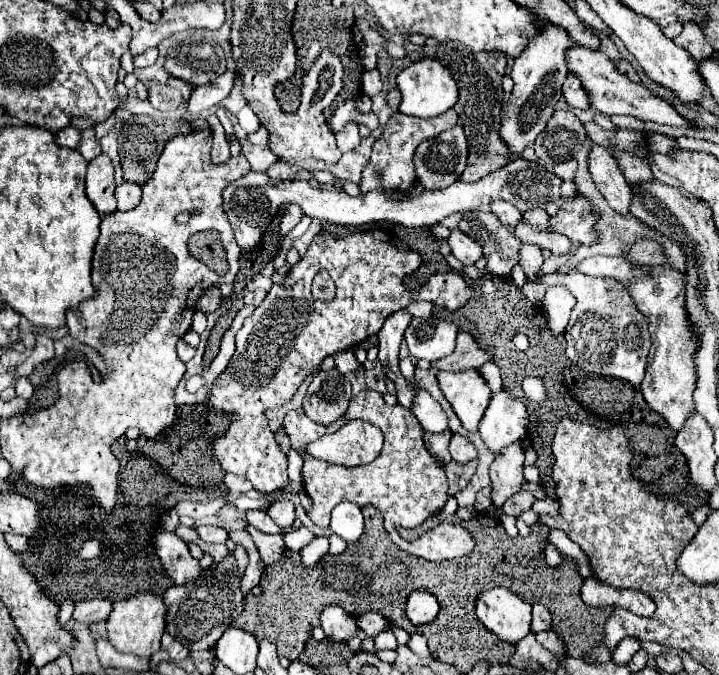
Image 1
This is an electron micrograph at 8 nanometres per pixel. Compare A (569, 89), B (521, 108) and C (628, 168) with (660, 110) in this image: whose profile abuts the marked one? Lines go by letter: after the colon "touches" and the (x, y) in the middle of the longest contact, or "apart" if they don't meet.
A: touches (582, 87)
B: touches (565, 59)
C: apart

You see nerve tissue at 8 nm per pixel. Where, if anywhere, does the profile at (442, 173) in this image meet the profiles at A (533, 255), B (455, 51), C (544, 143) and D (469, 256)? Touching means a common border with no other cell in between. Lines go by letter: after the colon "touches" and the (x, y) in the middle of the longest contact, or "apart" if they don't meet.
A: apart
B: touches (467, 148)
C: apart
D: apart

